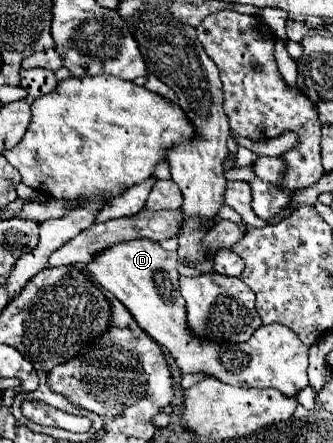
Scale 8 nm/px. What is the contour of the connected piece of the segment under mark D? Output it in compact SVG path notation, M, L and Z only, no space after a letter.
M148 238L118 242L98 252L92 262L86 264L86 270L130 310L146 334L174 356L182 372L206 372L234 386L276 388L286 396L296 396L298 390L308 386L308 346L304 346L284 324L260 326L248 342L238 344L236 354L230 354L230 346L194 338L186 326L184 298L178 290L178 256L176 252L164 250L158 242Z

